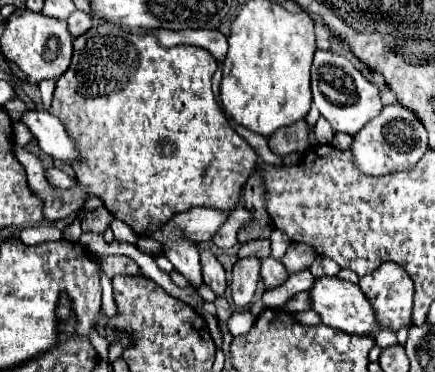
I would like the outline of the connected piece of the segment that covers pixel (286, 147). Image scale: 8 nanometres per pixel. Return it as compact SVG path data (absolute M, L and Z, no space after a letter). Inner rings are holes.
M298 120L294 124L274 132L274 136L268 138L268 146L276 156L286 156L292 152L304 152L308 148L306 120Z

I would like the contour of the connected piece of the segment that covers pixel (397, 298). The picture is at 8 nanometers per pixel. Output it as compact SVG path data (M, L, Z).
M394 262L382 264L372 274L360 278L359 286L365 295L370 298L371 305L375 311L377 322L381 326L388 326L394 332L398 332L402 326L412 324L412 300L414 300L414 286L410 276L404 268L400 268Z

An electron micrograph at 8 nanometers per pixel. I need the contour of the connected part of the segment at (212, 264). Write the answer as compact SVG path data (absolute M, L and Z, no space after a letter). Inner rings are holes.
M210 250L202 252L200 260L202 260L204 284L208 284L216 296L222 296L226 292L226 274L224 274L222 264L218 262L218 258Z

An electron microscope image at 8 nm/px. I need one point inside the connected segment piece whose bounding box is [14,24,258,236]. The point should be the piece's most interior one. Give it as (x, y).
(154, 143)

